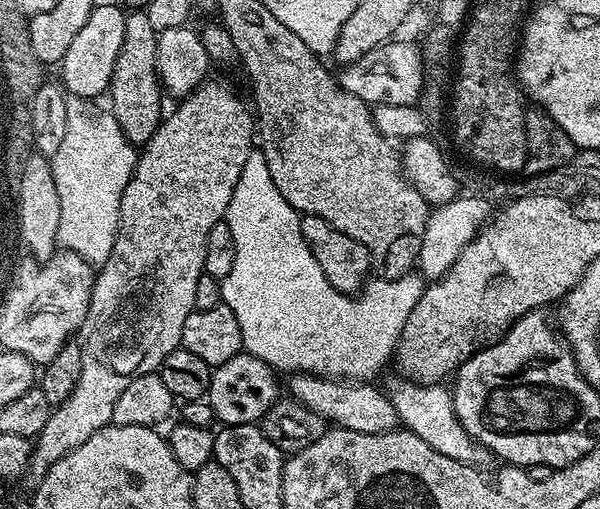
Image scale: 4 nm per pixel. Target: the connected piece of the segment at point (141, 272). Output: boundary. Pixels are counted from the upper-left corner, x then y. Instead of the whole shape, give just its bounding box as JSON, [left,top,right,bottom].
[24,79,256,487]

